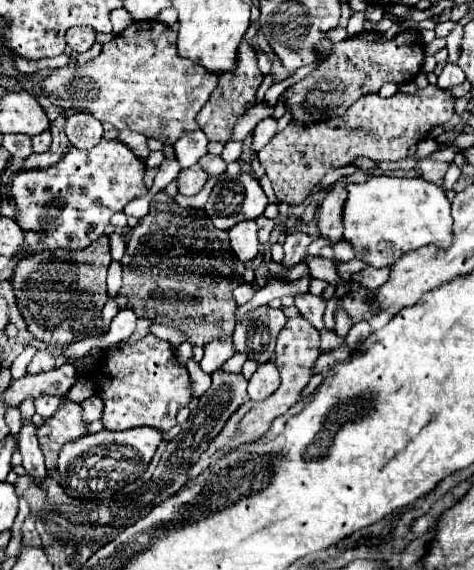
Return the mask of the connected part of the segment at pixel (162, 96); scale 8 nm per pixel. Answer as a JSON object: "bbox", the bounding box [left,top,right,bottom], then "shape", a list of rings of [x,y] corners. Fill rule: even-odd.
{"bbox":[43,21,217,145],"shape":[[[145,21],[145,27],[131,25],[129,29],[151,29],[149,41],[123,41],[113,39],[103,45],[101,55],[87,61],[85,65],[77,67],[77,63],[69,63],[65,67],[55,69],[49,77],[43,79],[43,95],[59,109],[63,111],[77,111],[77,113],[89,113],[99,121],[111,123],[115,129],[131,129],[135,133],[141,133],[145,137],[159,139],[163,145],[173,145],[181,135],[199,129],[195,117],[201,111],[201,107],[207,103],[209,93],[217,87],[217,75],[207,73],[203,67],[189,59],[181,59],[177,55],[175,47],[175,31],[171,31],[167,25],[161,25],[157,21]],[[97,83],[105,85],[105,93],[93,93],[93,89],[99,89]]]}

